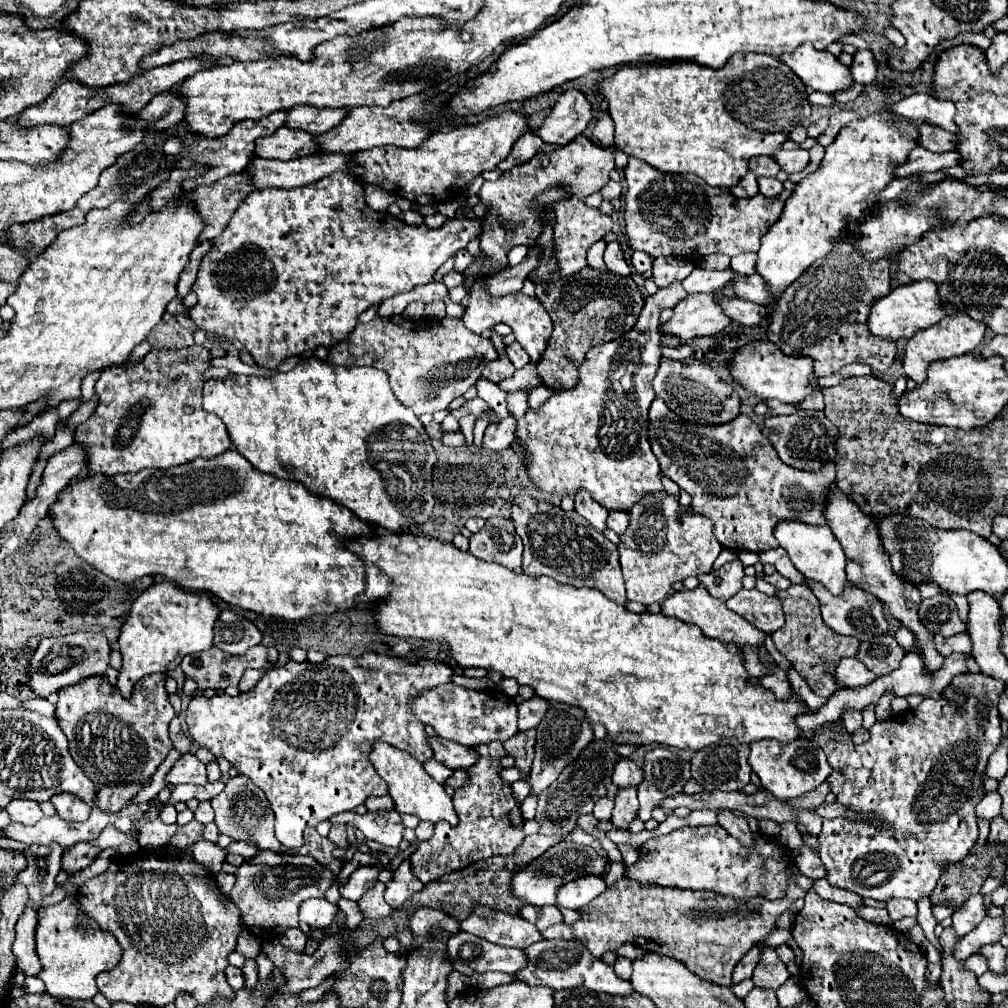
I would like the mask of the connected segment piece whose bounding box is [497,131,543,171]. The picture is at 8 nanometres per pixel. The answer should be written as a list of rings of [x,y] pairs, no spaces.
[[[529,131],[529,133],[523,133],[523,135],[515,141],[509,157],[507,157],[505,161],[501,161],[501,163],[497,165],[497,169],[499,169],[499,171],[509,171],[509,169],[513,169],[515,165],[521,165],[521,163],[529,161],[529,159],[541,149],[541,145],[543,145],[543,141],[537,139],[537,135],[533,135],[531,131]]]

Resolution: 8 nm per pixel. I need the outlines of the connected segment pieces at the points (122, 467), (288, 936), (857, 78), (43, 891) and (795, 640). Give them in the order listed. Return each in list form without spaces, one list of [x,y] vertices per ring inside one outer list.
[[[193,345],[187,349],[151,349],[141,361],[133,365],[107,367],[95,383],[97,407],[95,413],[73,433],[73,443],[87,451],[87,475],[103,473],[113,477],[117,473],[137,473],[141,469],[169,469],[197,457],[211,459],[231,447],[229,433],[221,419],[207,413],[201,405],[203,371],[209,367],[211,353],[205,347]]]
[[[287,929],[283,935],[281,935],[281,945],[291,949],[291,951],[301,951],[305,949],[305,943],[307,943],[307,937],[301,929]]]
[[[863,49],[863,51],[857,51],[853,55],[853,65],[849,67],[851,71],[851,77],[855,83],[861,83],[861,85],[869,85],[875,75],[877,75],[877,63],[875,63],[875,55],[869,51],[869,49]]]
[[[57,843],[29,845],[23,855],[27,857],[27,869],[21,871],[17,879],[29,889],[31,901],[41,909],[41,899],[55,889],[55,875],[61,871],[63,847]]]
[[[791,585],[785,591],[777,591],[777,597],[781,599],[783,611],[785,611],[785,625],[773,633],[773,643],[777,651],[787,657],[787,661],[807,681],[807,685],[815,695],[821,695],[821,697],[833,695],[837,689],[841,689],[835,677],[835,669],[843,657],[853,657],[857,653],[859,641],[855,637],[845,637],[829,629],[827,639],[821,643],[819,629],[825,625],[819,613],[819,601],[807,585]]]

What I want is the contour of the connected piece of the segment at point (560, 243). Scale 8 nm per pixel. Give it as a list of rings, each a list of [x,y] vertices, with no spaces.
[[[563,199],[563,201],[557,201],[553,205],[555,209],[555,225],[553,225],[553,231],[555,231],[555,237],[553,237],[553,255],[559,263],[559,269],[561,269],[561,275],[573,275],[573,273],[579,273],[581,267],[587,265],[587,259],[585,259],[585,253],[587,249],[603,239],[611,227],[613,227],[613,221],[609,215],[601,215],[599,209],[593,209],[593,207],[587,207],[583,201],[577,201],[577,199]]]

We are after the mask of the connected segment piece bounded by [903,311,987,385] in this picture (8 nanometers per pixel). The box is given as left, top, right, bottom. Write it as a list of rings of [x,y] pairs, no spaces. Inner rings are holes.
[[[949,311],[949,315],[943,319],[943,327],[929,327],[925,331],[919,331],[915,337],[909,339],[907,347],[905,347],[905,355],[903,355],[903,367],[905,373],[919,385],[927,381],[927,369],[933,361],[937,359],[949,359],[949,357],[957,357],[957,355],[965,355],[971,353],[973,349],[979,347],[979,343],[983,341],[987,325],[983,321],[975,321],[965,313],[957,313],[957,311]]]

